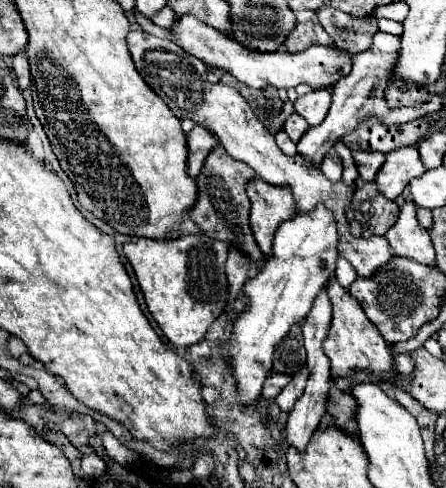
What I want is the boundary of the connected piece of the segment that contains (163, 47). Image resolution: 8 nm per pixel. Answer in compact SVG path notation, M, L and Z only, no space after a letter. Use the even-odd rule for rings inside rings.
M144 31L128 33L126 41L128 41L128 49L130 49L130 55L132 55L132 61L138 69L138 73L148 83L148 87L158 97L162 97L162 101L170 107L170 111L178 119L192 119L194 123L206 127L220 141L220 145L228 151L228 155L232 155L238 161L246 161L256 171L256 175L262 177L266 183L288 185L294 193L294 201L300 211L312 211L318 201L326 203L326 207L334 213L336 223L338 223L338 233L340 233L338 251L340 251L340 255L344 255L350 261L350 265L358 271L360 277L370 277L378 267L386 265L394 257L392 249L384 237L372 235L368 239L364 239L364 237L356 239L350 235L346 207L350 203L352 189L348 185L344 185L342 181L340 183L328 181L320 173L318 167L312 167L300 155L286 157L278 149L274 137L266 131L260 117L254 113L252 105L234 87L210 83L206 77L208 67L200 59L196 59L188 53L182 53L182 49L176 43L172 43L168 39L154 37Z

